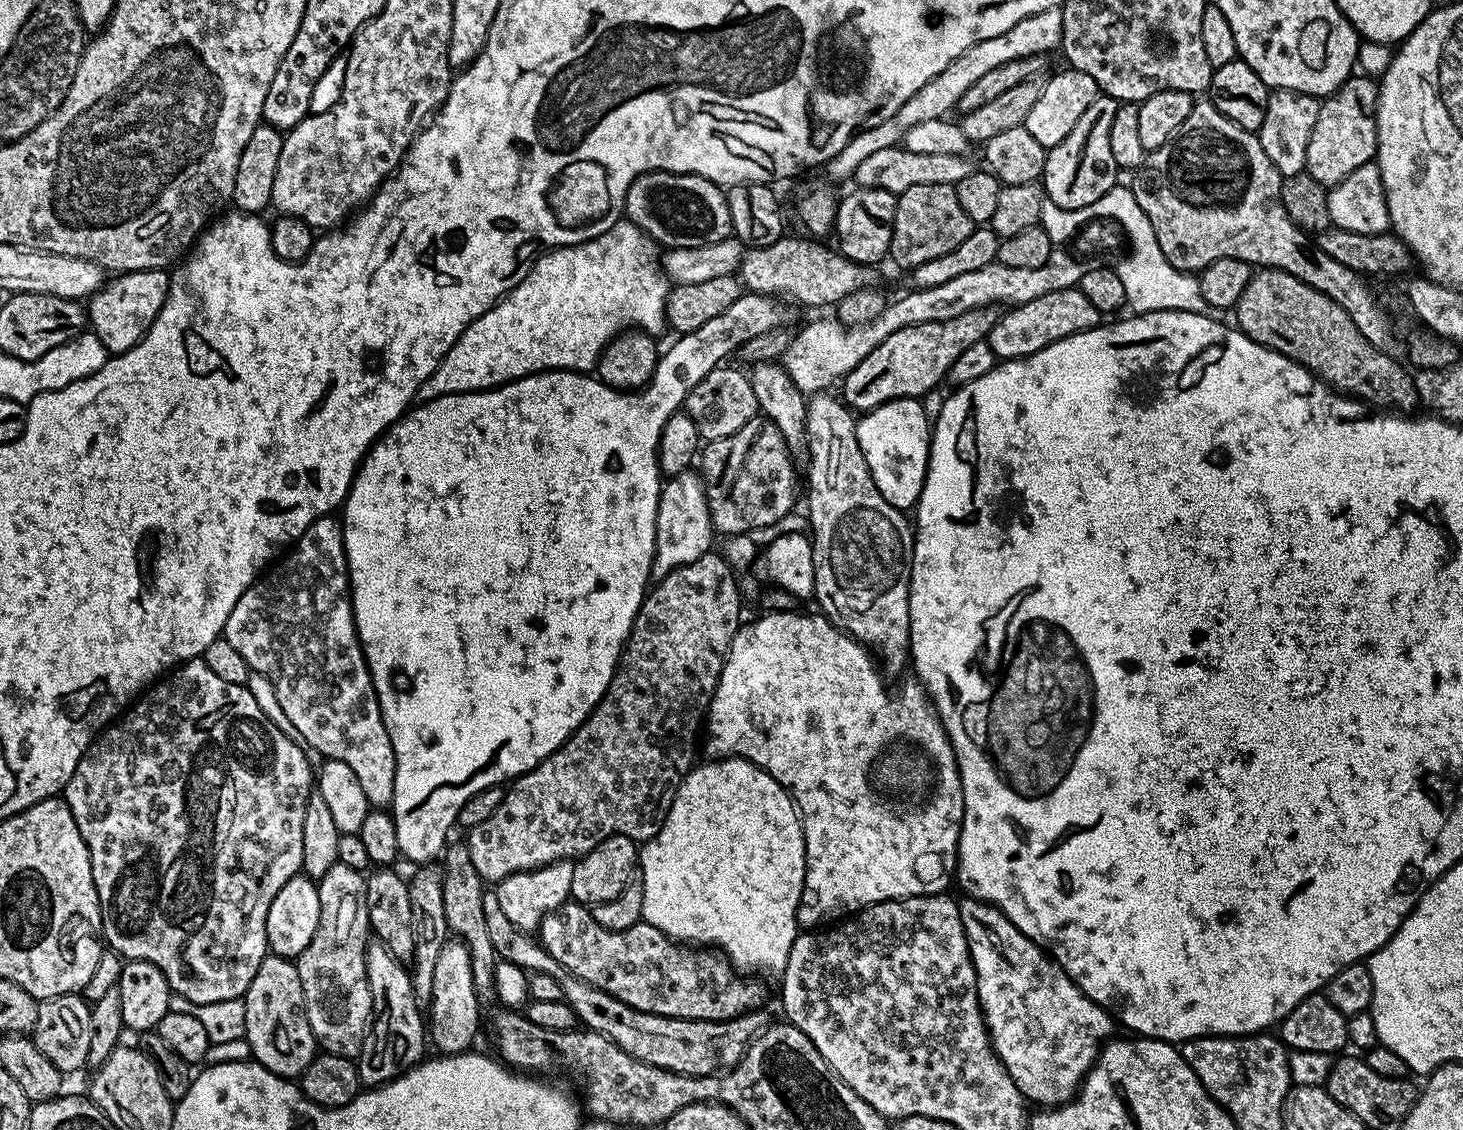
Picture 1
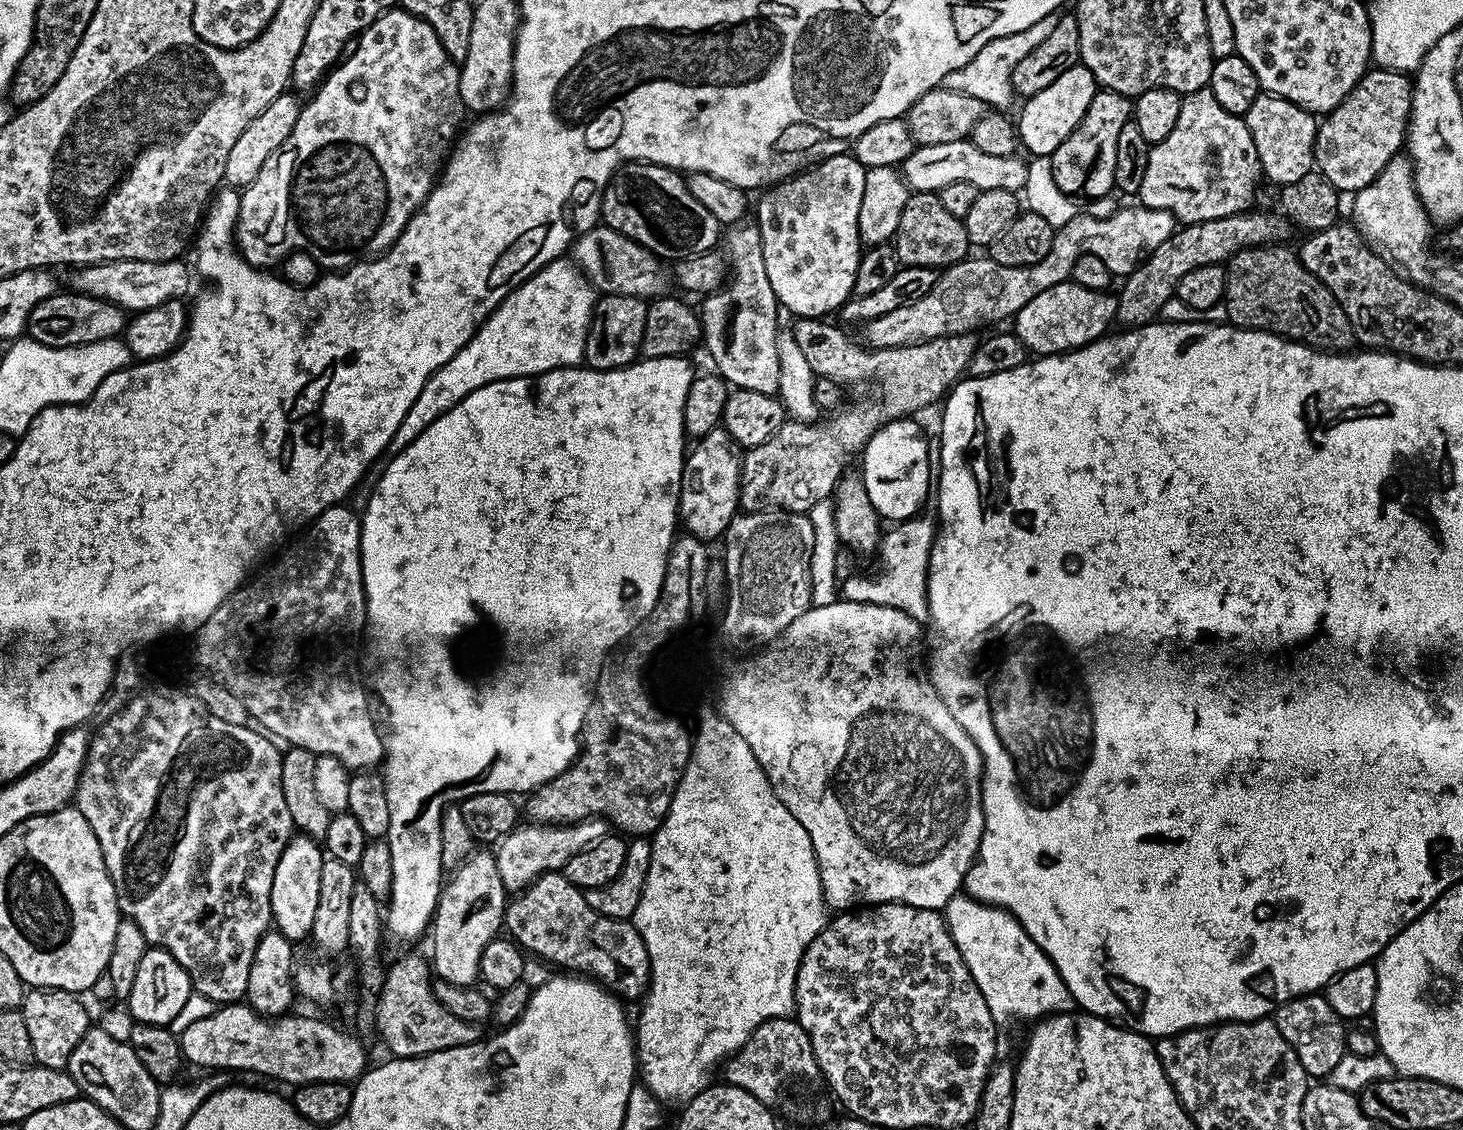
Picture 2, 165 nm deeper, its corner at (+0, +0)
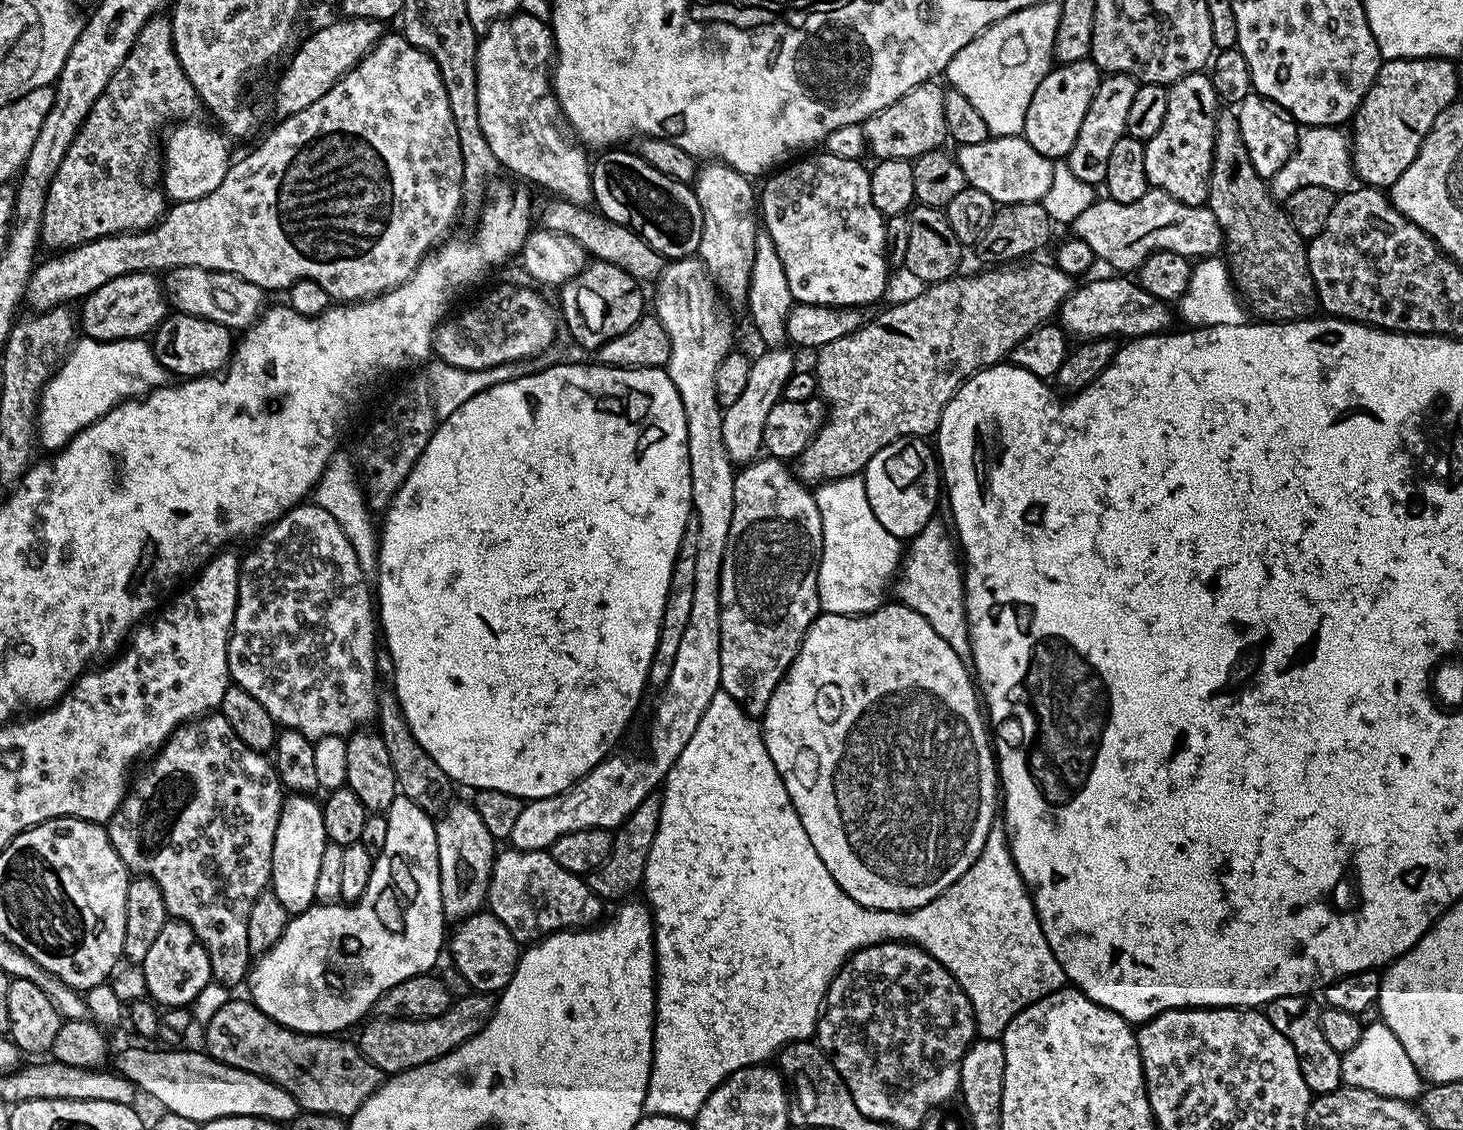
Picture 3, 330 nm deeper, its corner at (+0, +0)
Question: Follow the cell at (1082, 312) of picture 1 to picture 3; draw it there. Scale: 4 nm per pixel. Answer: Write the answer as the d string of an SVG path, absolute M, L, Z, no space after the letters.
M1112 274L1109 280L1092 280L1089 284L1073 287L1068 297L1060 304L1058 323L1069 337L1079 338L1081 341L1102 340L1105 338L1135 338L1138 336L1155 336L1163 333L1169 327L1172 316L1168 313L1169 305L1163 300L1154 298L1145 288L1141 288L1135 279L1123 280L1123 275Z

